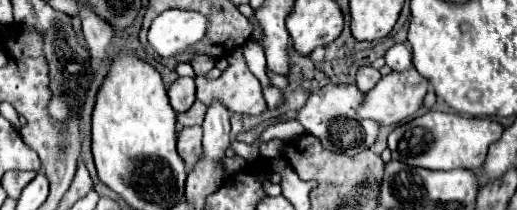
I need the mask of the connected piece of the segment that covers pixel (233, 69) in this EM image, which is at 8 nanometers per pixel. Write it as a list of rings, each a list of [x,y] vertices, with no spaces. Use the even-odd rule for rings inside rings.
[[[242,47],[234,49],[232,55],[228,55],[228,69],[220,75],[220,79],[216,81],[210,81],[206,79],[206,73],[208,73],[214,66],[215,60],[209,58],[206,55],[196,55],[192,59],[192,67],[196,71],[196,97],[208,105],[212,103],[214,99],[222,101],[232,113],[248,113],[248,115],[260,115],[262,111],[266,111],[266,101],[262,97],[262,89],[260,89],[260,81],[252,75],[252,71],[248,69],[246,61],[244,61],[244,55],[242,55]]]

